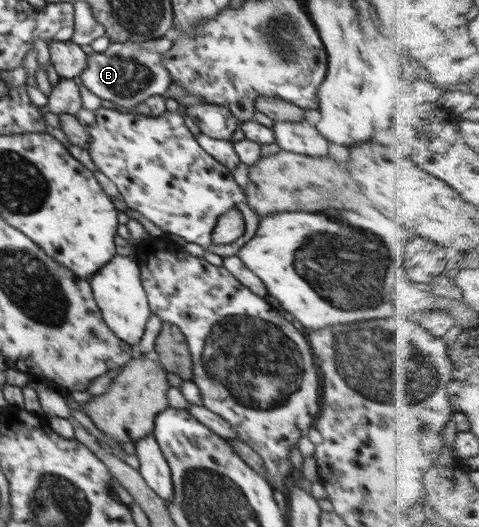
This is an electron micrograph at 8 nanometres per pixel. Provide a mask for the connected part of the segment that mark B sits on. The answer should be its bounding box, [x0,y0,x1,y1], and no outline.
[80,42,171,108]

